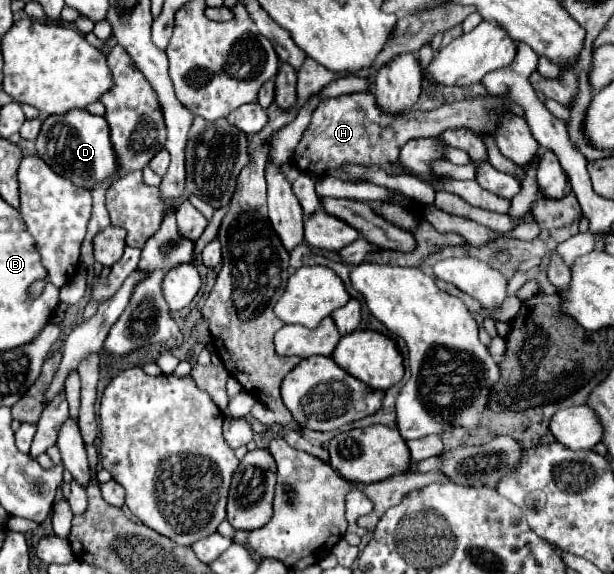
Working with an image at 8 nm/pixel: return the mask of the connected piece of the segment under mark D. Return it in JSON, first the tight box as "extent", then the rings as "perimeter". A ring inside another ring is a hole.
{"extent":[35,109,117,189],"perimeter":[[[71,109],[63,115],[45,117],[39,137],[35,141],[35,149],[55,173],[85,189],[91,189],[95,183],[117,171],[117,161],[113,159],[113,145],[109,143],[109,127],[105,123],[105,117],[91,115],[85,109]]]}

